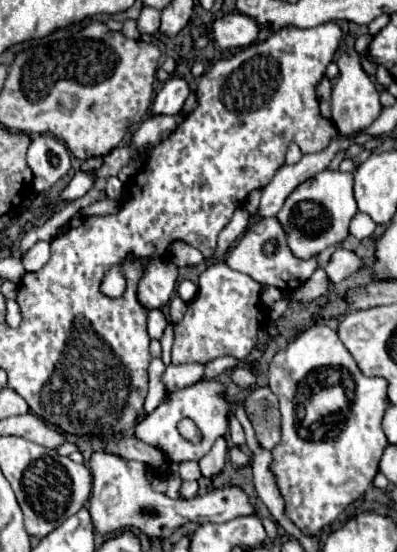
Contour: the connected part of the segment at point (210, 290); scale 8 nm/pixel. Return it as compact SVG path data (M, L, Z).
M218 261L200 275L198 295L192 303L188 303L188 311L186 311L184 319L174 329L176 339L174 339L174 347L172 347L172 363L176 363L176 365L210 363L212 359L222 357L222 355L232 355L234 359L246 359L256 345L258 327L264 325L266 319L268 319L266 309L260 303L260 285L252 277L230 269L224 261Z

